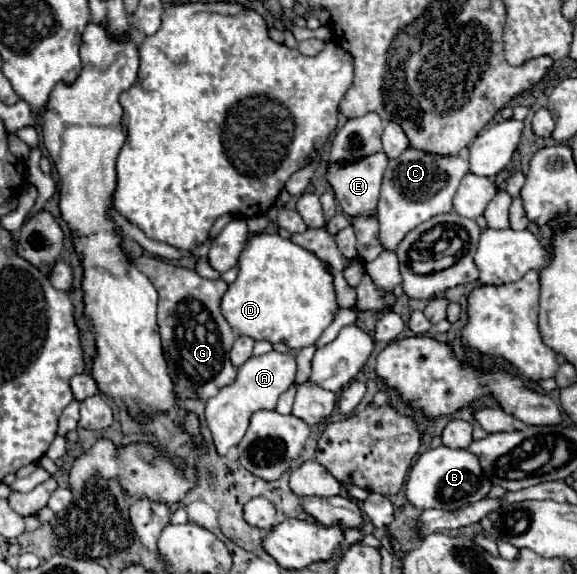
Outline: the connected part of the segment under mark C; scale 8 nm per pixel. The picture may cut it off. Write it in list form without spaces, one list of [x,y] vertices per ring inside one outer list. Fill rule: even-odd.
[[[407,147],[397,159],[389,161],[383,177],[377,221],[379,239],[385,249],[397,249],[401,239],[417,225],[439,213],[453,211],[453,195],[461,179],[469,173],[469,161],[463,155],[433,155],[415,147]]]

